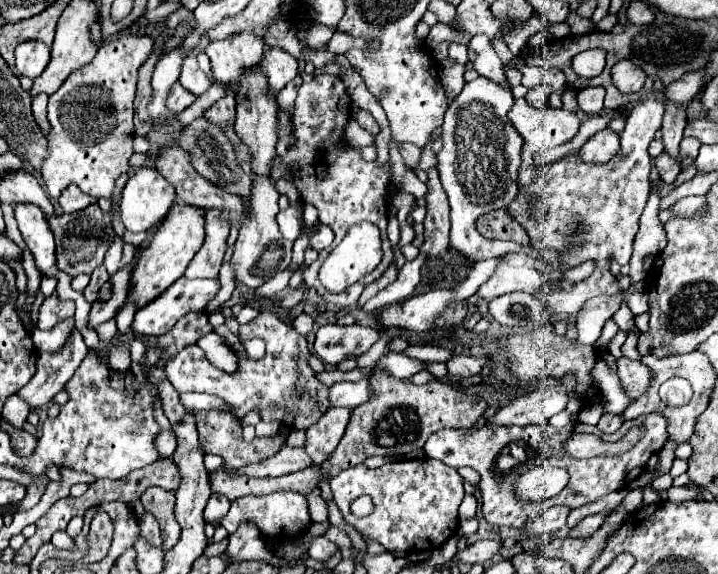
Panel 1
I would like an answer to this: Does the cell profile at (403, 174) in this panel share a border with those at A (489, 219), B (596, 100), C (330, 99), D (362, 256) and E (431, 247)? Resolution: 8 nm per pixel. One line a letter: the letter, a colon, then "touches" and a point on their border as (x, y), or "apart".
A: apart
B: apart
C: touches (390, 175)
D: apart
E: touches (427, 189)

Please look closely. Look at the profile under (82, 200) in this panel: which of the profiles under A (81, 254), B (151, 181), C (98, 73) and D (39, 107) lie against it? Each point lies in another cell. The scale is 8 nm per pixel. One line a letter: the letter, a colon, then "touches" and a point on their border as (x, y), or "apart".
A: touches (80, 209)
B: apart
C: touches (79, 189)
D: apart

